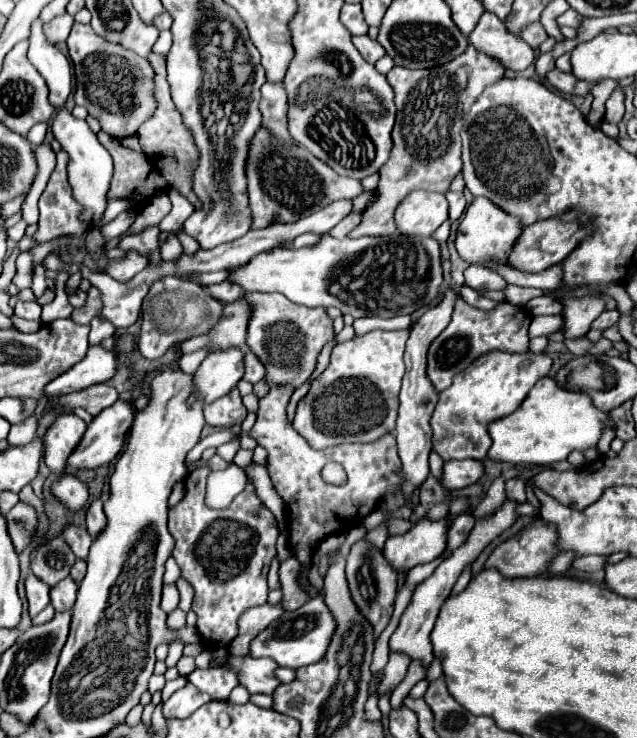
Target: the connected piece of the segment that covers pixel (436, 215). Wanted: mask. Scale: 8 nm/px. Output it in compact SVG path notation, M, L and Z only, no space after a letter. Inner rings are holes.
M413 190L395 210L395 224L407 236L431 236L447 220L447 200L443 194Z

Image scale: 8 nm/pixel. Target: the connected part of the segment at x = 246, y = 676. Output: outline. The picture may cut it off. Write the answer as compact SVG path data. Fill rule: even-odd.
M229 656L229 670L237 674L241 686L249 690L249 694L271 694L279 680L275 678L275 662L253 658L253 656Z

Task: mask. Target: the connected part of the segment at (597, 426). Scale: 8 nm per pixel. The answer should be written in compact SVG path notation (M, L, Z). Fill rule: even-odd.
M543 376L531 388L519 410L489 424L489 434L493 438L489 458L509 464L551 464L557 460L565 460L573 450L583 452L597 446L605 428L615 430L617 424L609 412L593 404L587 392L565 390L555 382L553 376Z

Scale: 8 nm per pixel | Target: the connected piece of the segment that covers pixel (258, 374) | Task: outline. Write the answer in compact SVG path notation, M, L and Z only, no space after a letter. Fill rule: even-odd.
M247 352L245 354L245 374L243 374L243 380L255 384L259 380L263 380L265 372L263 372L263 364L259 364L257 356L253 352Z

